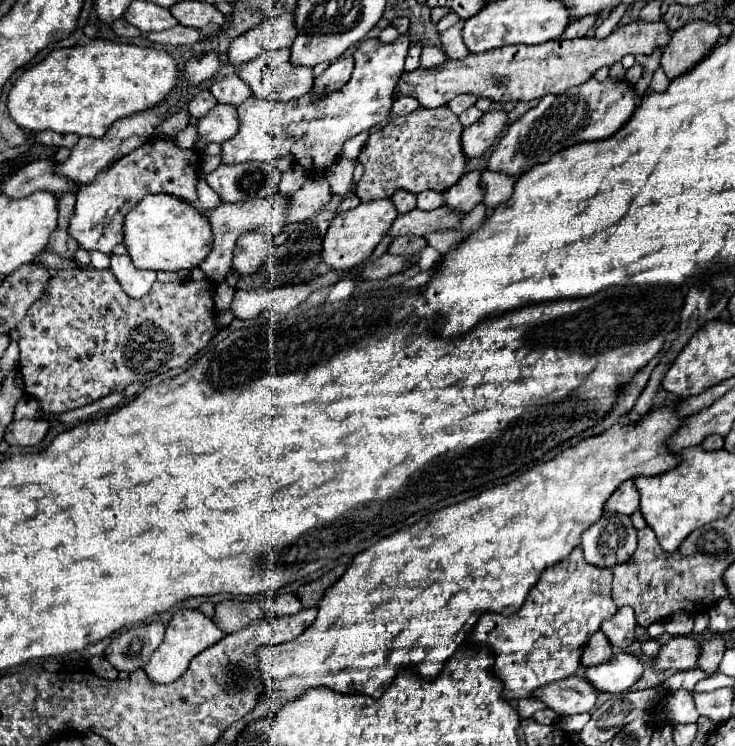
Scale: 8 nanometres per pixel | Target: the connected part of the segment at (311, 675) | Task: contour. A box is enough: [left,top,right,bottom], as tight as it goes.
[256,403,682,719]

